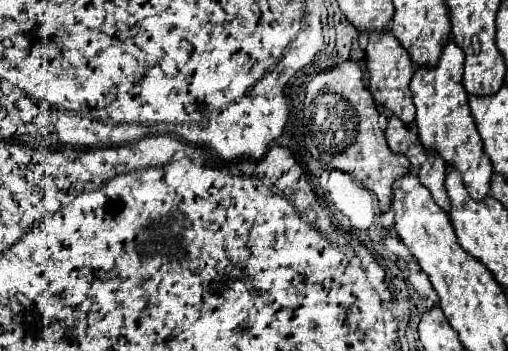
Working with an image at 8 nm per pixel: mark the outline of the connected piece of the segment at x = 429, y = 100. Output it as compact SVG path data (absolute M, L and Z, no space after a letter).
M452 40L444 46L436 66L416 68L410 82L416 106L416 128L420 142L426 148L436 148L436 152L462 174L464 186L470 192L470 196L474 200L482 200L490 190L492 162L488 154L484 154L484 142L476 130L476 122L472 120L468 106L468 92L464 90L462 84L462 74L464 74L464 52Z

